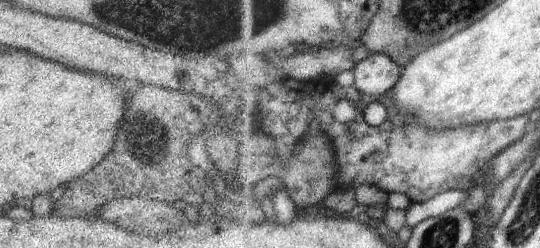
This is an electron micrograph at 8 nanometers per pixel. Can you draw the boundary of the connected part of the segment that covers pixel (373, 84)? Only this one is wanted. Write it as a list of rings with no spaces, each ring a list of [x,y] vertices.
[[[374,53],[357,64],[354,85],[366,95],[388,94],[401,82],[403,69],[385,53]]]

